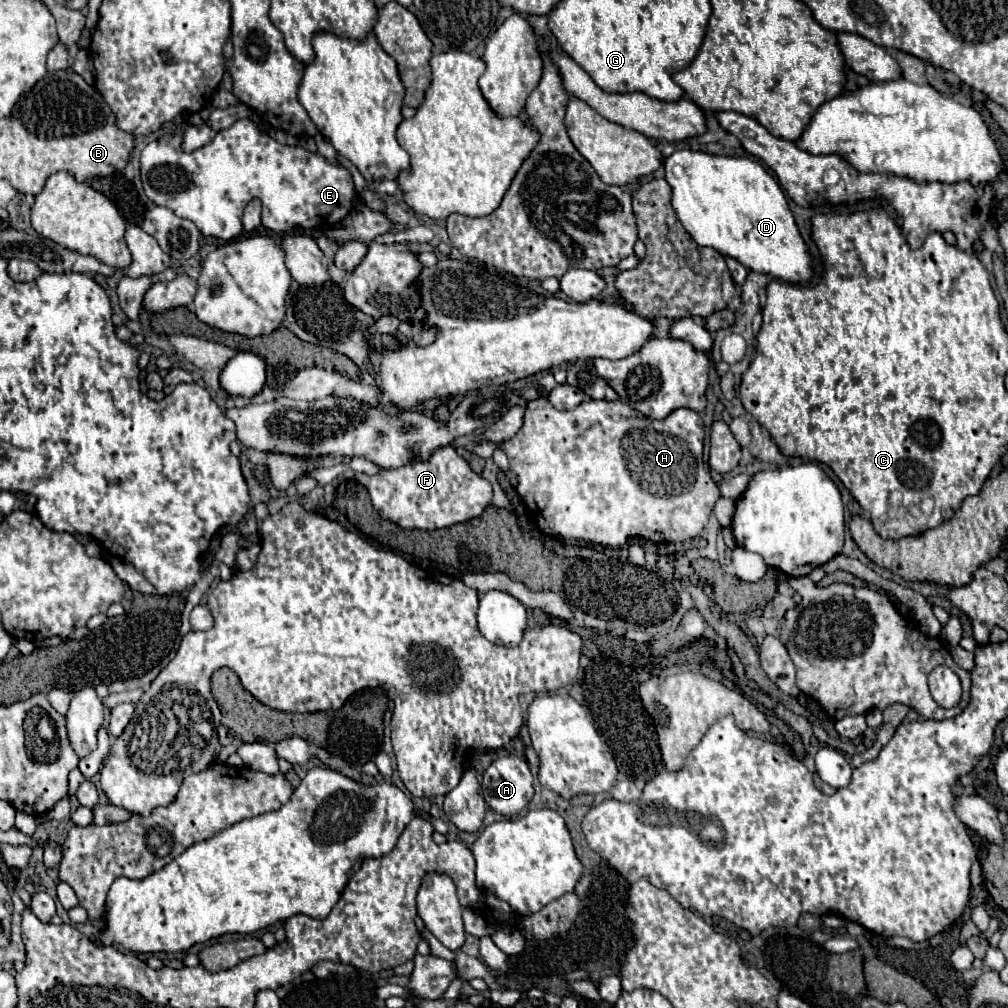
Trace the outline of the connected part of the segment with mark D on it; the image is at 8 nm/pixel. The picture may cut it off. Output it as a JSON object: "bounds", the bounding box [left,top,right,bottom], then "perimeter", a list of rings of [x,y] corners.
{"bounds":[663,150,811,284],"perimeter":[[[677,150],[663,162],[665,180],[671,186],[673,210],[689,232],[689,236],[699,244],[739,260],[745,268],[753,272],[771,274],[791,284],[801,284],[811,278],[811,256],[787,206],[785,194],[777,180],[753,158],[731,158],[719,154],[705,154],[695,150]]]}

